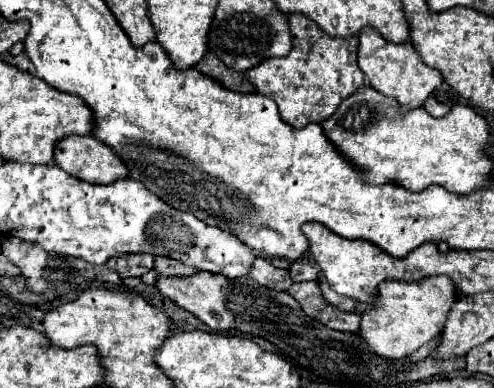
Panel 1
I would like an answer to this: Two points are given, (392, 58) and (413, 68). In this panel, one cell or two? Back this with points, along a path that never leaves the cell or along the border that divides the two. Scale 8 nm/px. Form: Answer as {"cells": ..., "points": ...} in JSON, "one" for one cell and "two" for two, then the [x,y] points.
{"cells":"one","points":[[410,55]]}

